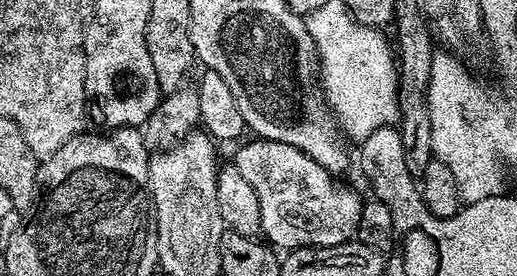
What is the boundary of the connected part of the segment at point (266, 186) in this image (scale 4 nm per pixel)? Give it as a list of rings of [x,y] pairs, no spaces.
[[[253,137],[251,141],[237,152],[234,164],[258,196],[258,208],[262,212],[260,231],[277,251],[300,250],[304,246],[337,246],[355,239],[358,216],[362,216],[365,204],[365,199],[360,198],[358,191],[336,182],[340,180],[337,180],[329,170],[322,168],[313,158],[306,156],[306,152],[290,144],[257,137]]]

